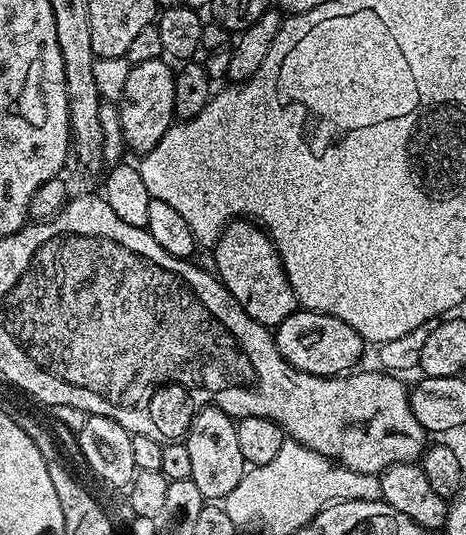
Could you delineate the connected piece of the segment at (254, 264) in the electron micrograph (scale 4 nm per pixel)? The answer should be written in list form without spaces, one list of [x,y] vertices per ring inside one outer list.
[[[232,220],[223,228],[223,235],[215,241],[213,247],[214,271],[227,291],[257,320],[268,328],[280,326],[295,313],[297,303],[295,293],[287,279],[283,261],[271,237],[262,226],[251,220]]]

